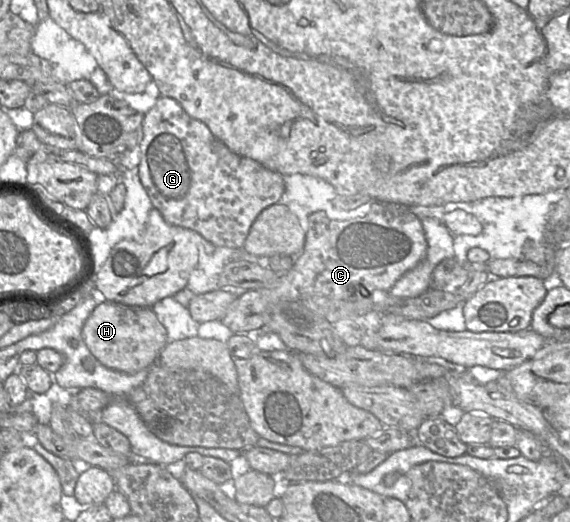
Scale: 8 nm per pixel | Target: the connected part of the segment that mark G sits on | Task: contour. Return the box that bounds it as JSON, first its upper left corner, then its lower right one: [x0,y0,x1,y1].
[139,96,285,249]

